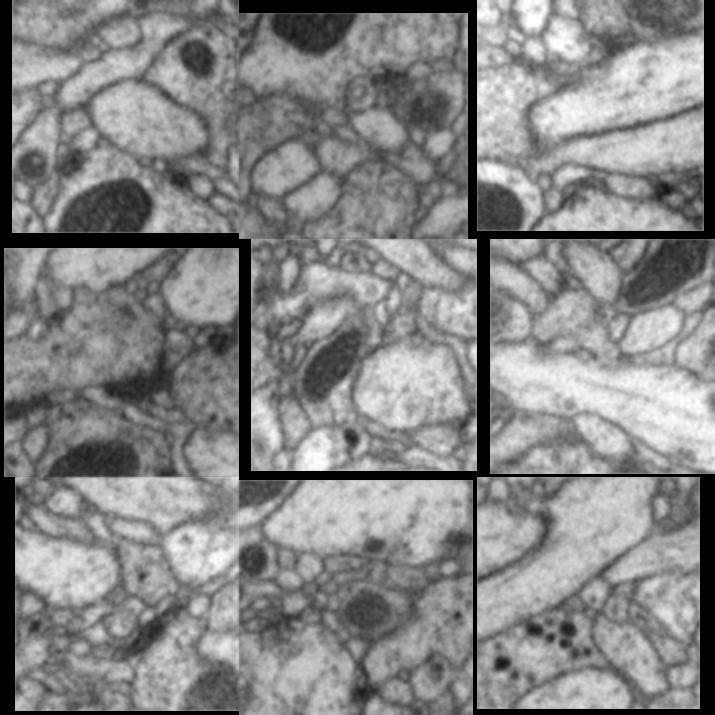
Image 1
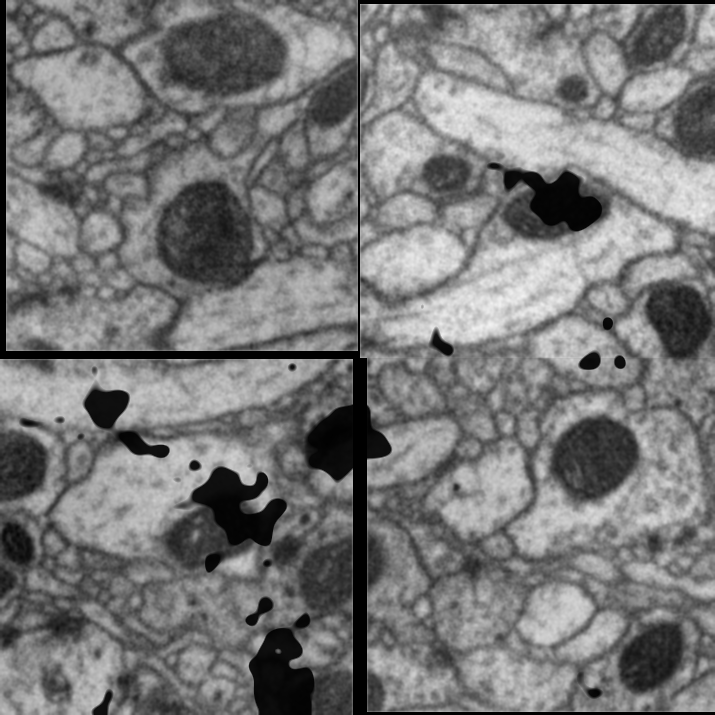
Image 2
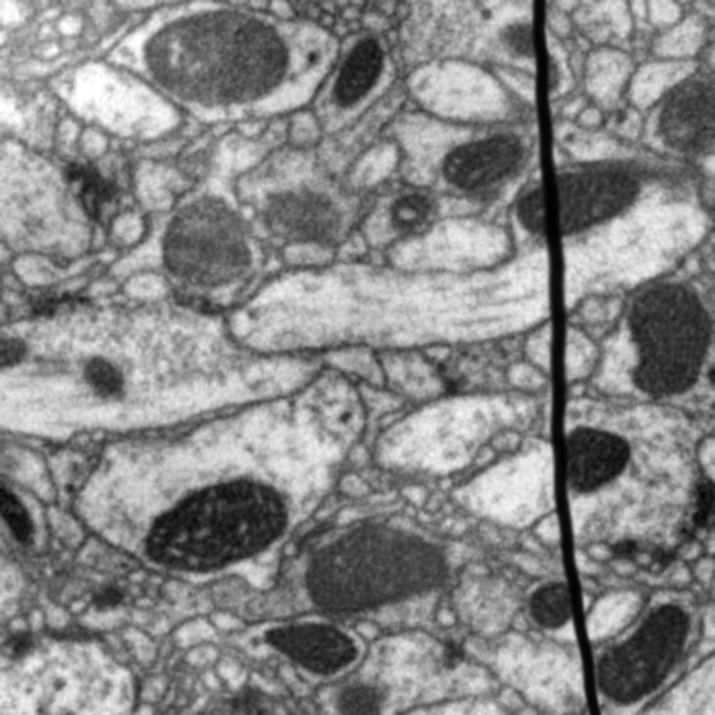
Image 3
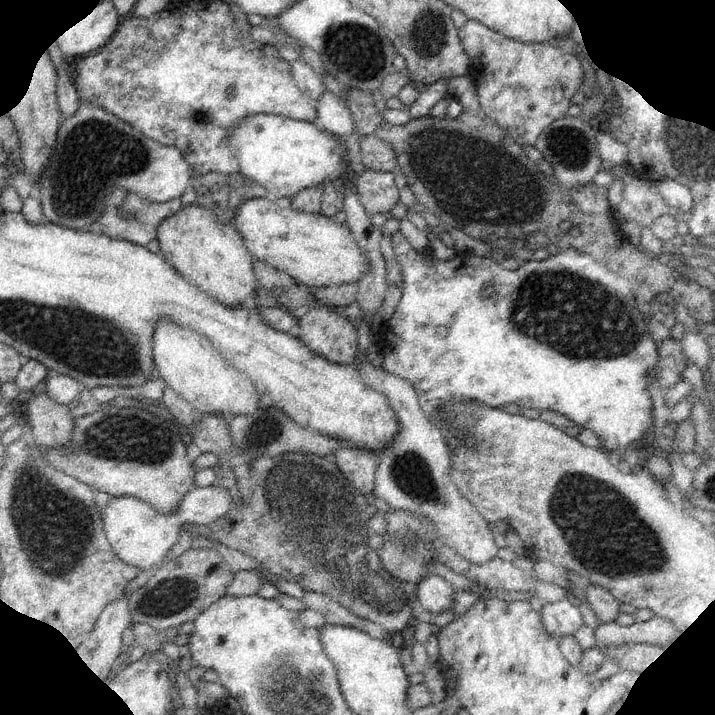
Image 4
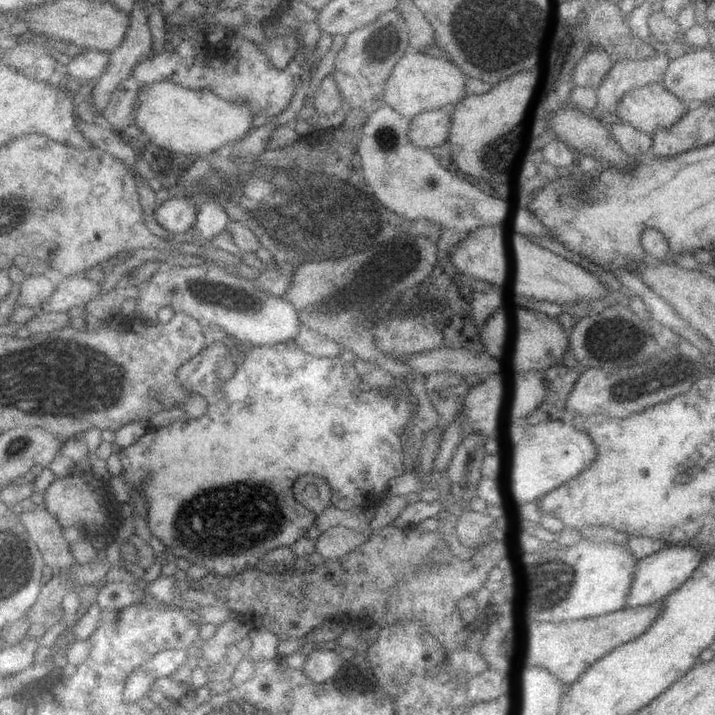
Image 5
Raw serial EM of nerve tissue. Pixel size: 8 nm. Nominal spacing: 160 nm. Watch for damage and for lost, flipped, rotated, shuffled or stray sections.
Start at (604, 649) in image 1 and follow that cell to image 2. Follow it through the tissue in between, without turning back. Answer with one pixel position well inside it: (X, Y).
(413, 395)

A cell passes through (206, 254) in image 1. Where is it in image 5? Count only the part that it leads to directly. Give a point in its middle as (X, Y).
(523, 461)

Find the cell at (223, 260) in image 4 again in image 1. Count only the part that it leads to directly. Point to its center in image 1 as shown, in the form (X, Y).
(130, 114)

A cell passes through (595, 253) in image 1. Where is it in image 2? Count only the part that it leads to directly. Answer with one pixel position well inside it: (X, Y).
(607, 60)

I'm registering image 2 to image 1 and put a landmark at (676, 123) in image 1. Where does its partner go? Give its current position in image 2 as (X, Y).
(206, 370)

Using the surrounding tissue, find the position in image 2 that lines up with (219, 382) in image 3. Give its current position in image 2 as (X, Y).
(208, 384)

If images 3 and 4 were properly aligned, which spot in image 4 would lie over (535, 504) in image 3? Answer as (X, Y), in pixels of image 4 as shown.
(322, 141)

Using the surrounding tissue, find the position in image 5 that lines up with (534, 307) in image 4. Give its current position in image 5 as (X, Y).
(260, 507)

